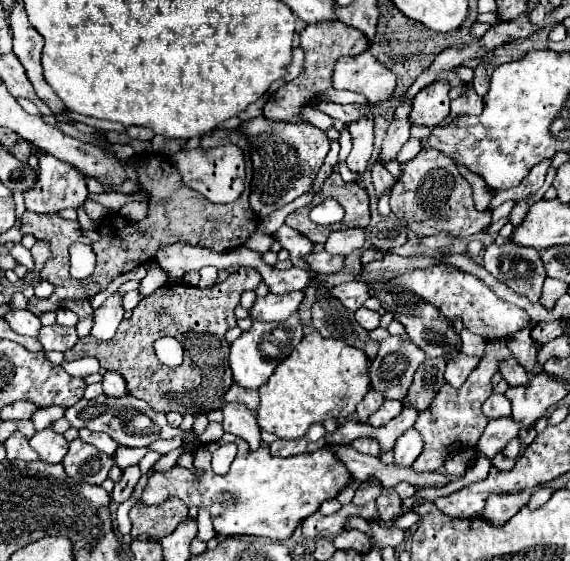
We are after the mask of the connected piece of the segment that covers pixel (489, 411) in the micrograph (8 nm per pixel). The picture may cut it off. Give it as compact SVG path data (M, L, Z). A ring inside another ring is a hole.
M491 395L481 411L485 413L487 419L499 419L499 417L511 417L511 405L509 405L509 399L505 395Z

